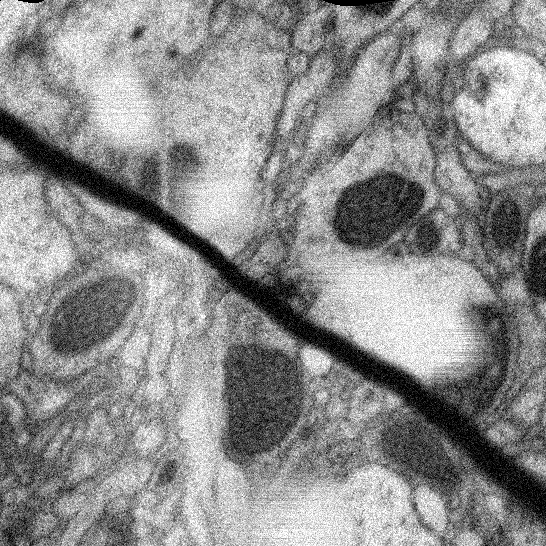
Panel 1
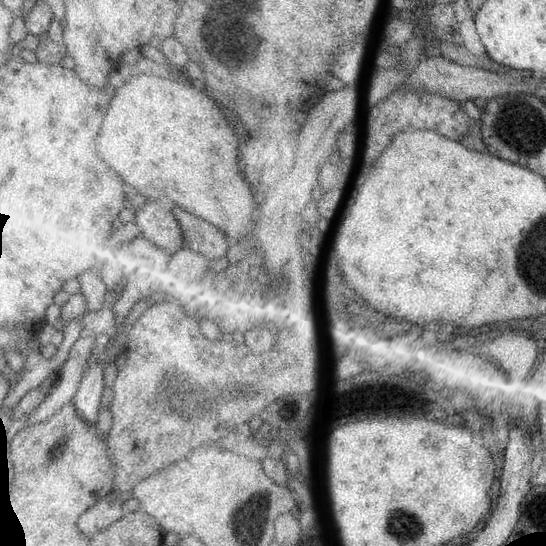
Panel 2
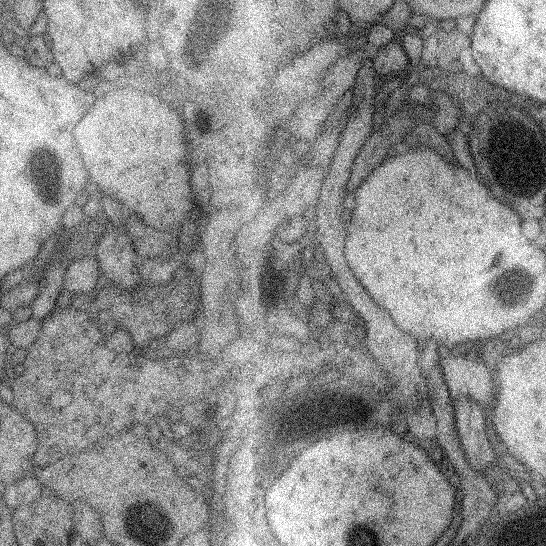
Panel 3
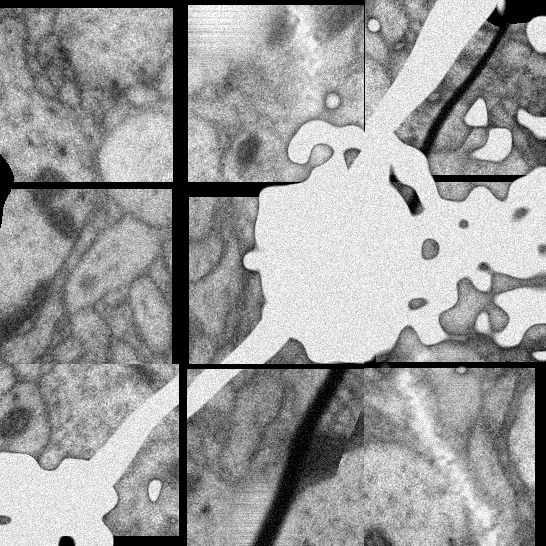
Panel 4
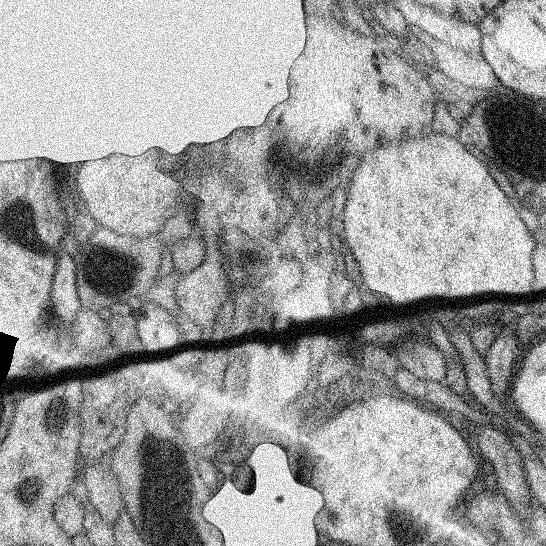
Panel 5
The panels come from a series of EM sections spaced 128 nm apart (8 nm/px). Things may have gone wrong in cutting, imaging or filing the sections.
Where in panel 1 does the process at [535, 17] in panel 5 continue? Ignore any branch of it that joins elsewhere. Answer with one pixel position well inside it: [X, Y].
[512, 110]

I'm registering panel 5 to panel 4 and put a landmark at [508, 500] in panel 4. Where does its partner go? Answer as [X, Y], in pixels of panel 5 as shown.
[535, 459]

